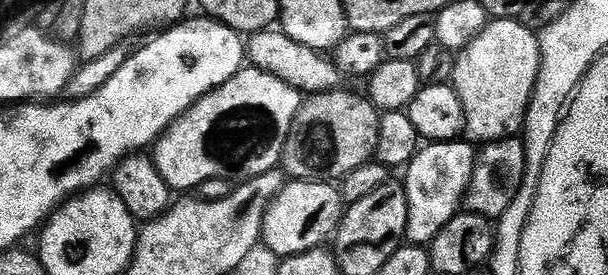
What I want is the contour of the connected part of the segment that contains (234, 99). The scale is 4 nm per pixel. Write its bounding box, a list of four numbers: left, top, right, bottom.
[155,66,304,190]

